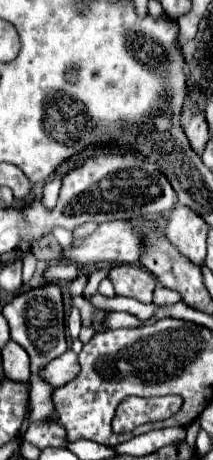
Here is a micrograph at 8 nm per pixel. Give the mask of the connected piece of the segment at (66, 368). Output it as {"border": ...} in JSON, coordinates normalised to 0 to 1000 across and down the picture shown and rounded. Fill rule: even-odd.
{"border":[[[319,759],[300,772],[244,780],[244,789],[207,793],[207,807],[188,807],[188,820],[254,846],[272,846],[282,837],[338,828],[357,820],[357,811],[376,807],[366,793],[366,772]]]}

